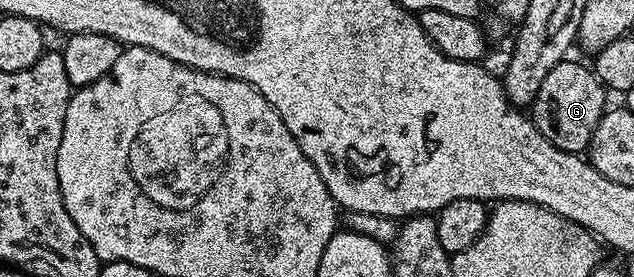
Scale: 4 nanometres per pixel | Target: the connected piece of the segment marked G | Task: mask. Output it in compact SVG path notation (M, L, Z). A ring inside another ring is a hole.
M566 59L551 67L551 72L547 74L547 79L543 79L533 100L531 120L543 139L547 139L564 153L584 154L599 127L599 119L606 111L607 89L590 66L588 69L573 60Z

